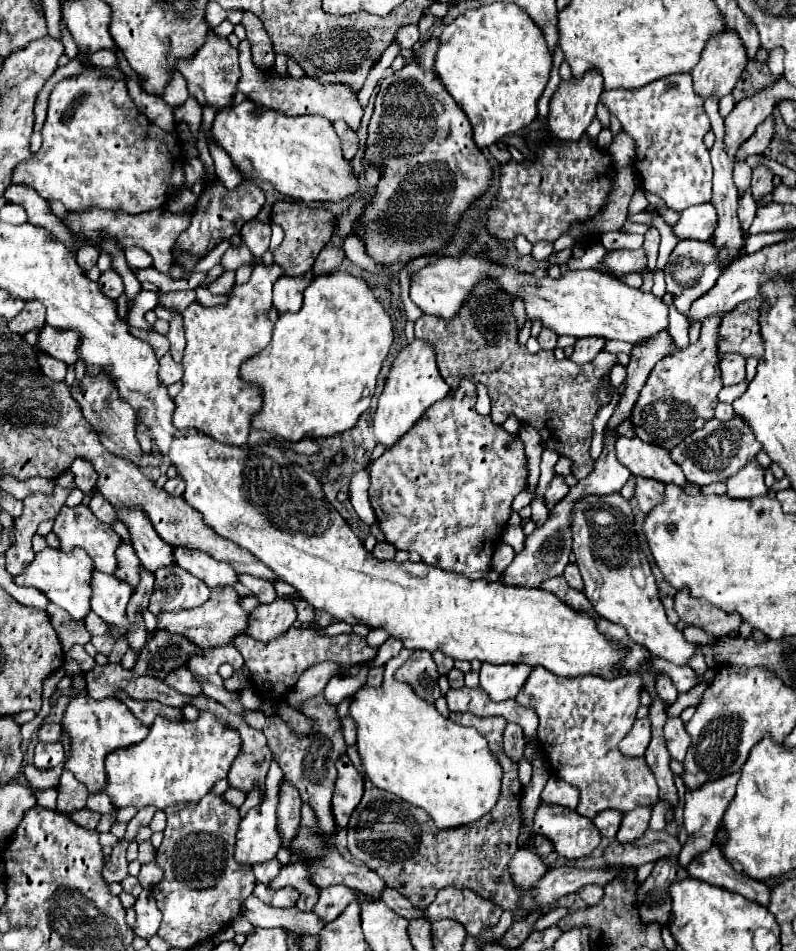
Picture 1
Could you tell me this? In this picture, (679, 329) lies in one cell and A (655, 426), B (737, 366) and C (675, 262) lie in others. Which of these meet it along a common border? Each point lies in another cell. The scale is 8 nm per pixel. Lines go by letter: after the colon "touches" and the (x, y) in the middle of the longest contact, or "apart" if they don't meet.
A: touches (682, 348)
B: apart
C: touches (675, 306)

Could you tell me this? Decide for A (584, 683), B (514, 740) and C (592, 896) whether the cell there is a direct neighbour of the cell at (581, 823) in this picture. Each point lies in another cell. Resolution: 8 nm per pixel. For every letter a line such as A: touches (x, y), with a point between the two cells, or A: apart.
A: touches (583, 815)
B: apart
C: apart

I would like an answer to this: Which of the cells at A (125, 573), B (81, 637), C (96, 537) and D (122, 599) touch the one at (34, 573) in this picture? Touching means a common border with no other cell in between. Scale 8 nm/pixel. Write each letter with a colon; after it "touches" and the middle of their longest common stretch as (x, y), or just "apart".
A: apart
B: touches (66, 611)
C: touches (84, 551)
D: touches (91, 591)

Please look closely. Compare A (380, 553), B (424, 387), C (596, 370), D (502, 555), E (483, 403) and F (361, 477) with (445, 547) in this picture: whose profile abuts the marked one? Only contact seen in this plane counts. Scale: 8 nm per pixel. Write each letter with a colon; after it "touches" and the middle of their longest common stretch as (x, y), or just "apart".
A: touches (391, 544)
B: touches (402, 436)
C: touches (464, 379)
D: touches (492, 553)
E: touches (475, 403)
F: touches (368, 495)

